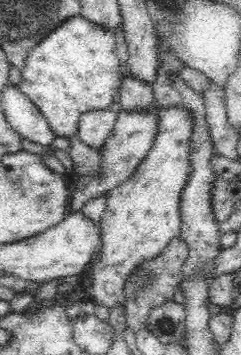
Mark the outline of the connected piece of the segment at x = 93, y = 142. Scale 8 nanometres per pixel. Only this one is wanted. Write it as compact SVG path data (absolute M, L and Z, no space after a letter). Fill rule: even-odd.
M107 109L82 113L78 121L76 135L93 149L100 149L110 136L118 113Z

